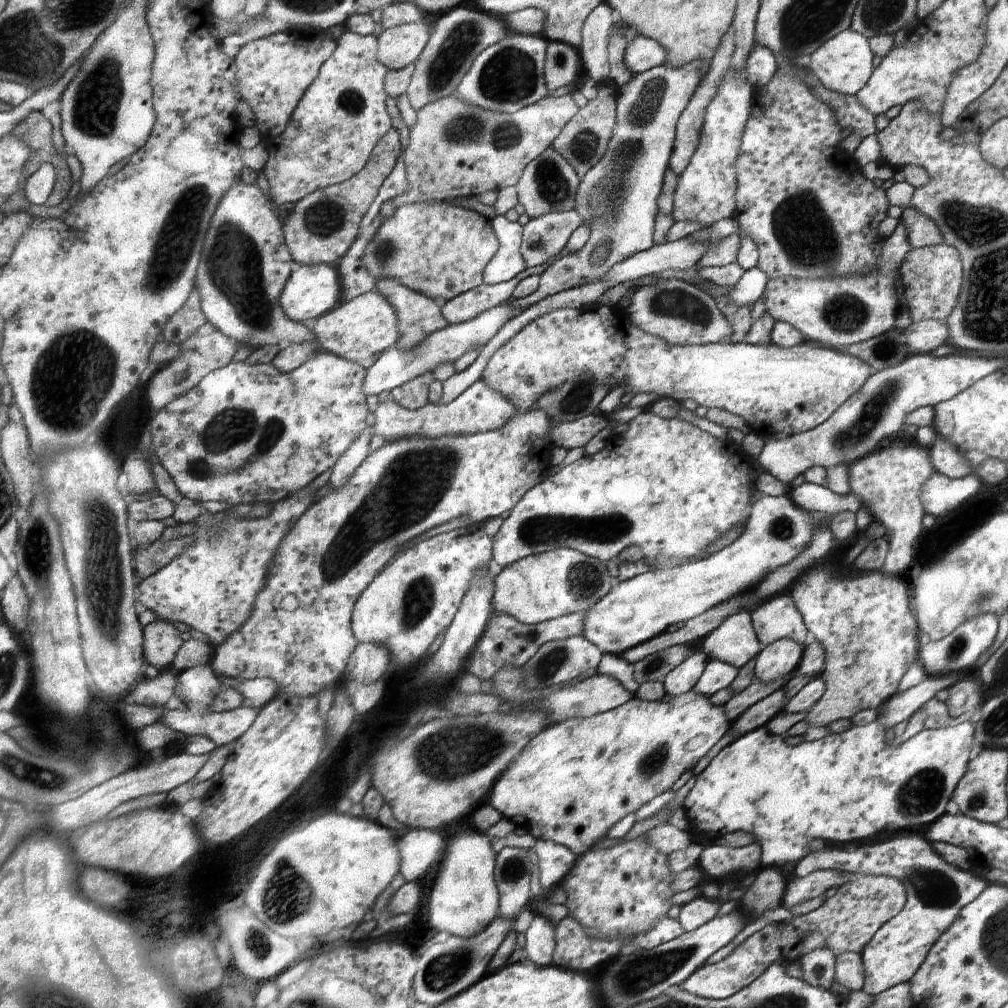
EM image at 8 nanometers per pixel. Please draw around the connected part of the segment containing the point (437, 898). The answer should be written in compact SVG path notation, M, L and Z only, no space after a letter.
M462 826L464 832L446 837L446 852L442 862L438 864L438 872L434 878L432 894L430 894L430 924L432 932L446 932L450 936L470 938L491 924L496 916L499 916L499 887L494 880L494 869L496 864L496 852L491 844L491 839L486 833L476 831L470 826Z

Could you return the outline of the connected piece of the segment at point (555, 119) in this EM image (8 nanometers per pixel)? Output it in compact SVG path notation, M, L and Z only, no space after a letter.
M456 93L427 104L417 112L416 124L410 128L409 143L404 150L408 190L400 198L395 198L394 204L402 206L414 202L438 202L448 198L476 196L488 191L498 193L500 189L514 186L520 180L526 164L551 146L579 110L572 93L558 97L549 94L538 103L512 114L482 110L460 100Z

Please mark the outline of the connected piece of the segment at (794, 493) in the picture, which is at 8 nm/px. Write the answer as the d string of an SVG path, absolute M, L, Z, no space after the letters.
M805 482L793 488L788 494L789 498L804 510L814 510L814 512L857 512L863 507L864 502L856 496L854 492L840 496L834 494L828 487L818 486Z

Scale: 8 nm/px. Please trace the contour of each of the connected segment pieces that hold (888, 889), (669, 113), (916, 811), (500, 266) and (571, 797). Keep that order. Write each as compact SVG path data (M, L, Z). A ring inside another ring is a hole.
M885 875L860 876L838 887L836 894L812 912L773 923L755 932L720 962L699 968L686 982L680 984L680 988L707 999L725 999L754 983L778 960L785 965L801 963L803 956L818 947L830 948L835 957L845 952L861 954L876 931L888 920L894 919L906 906L906 902L907 888L900 880Z
M694 60L680 68L666 68L660 65L646 72L636 73L632 80L621 86L616 103L616 124L612 128L607 151L604 152L600 162L581 178L576 191L574 209L581 214L584 222L590 224L587 243L578 252L554 260L552 265L541 273L538 288L530 296L509 302L514 306L517 315L538 301L547 299L548 296L592 283L592 280L604 276L614 264L626 260L637 252L648 250L654 244L652 234L658 214L658 194L662 192L664 176L670 167L680 115L686 110L687 104L691 102L695 91L699 88L699 83L702 82L700 68L702 68L702 60Z
M876 719L866 725L853 725L852 728L848 728L846 732L840 734L830 732L826 734L826 737L815 741L788 745L784 742L783 736L772 735L765 726L752 730L752 732L737 738L732 744L720 750L708 766L697 776L695 785L686 794L683 809L686 820L690 822L689 835L693 839L695 832L704 832L704 834L712 837L721 837L730 832L738 832L738 830L751 833L754 836L754 842L760 844L760 868L778 870L787 883L798 876L795 872L796 866L804 858L804 855L810 852L807 844L813 839L822 838L822 840L830 840L830 842L836 842L836 844L840 844L840 842L846 844L846 842L852 842L852 840L874 836L875 833L889 826L896 830L907 829L912 831L917 826L922 826L922 824L931 825L935 823L936 818L944 814L948 800L953 798L952 792L954 792L956 784L959 784L959 781L967 774L968 763L971 762L973 756L971 748L974 746L975 723L965 721L955 726L948 726L948 728L923 728L916 736L904 740L902 744L893 742L886 745L885 731L884 726Z
M495 216L491 223L499 237L499 250L483 273L483 283L489 285L508 282L527 268L523 253L520 252L523 226L518 221L510 222L504 216Z
M694 690L680 694L680 696L671 696L668 701L664 700L665 696L656 701L645 701L633 696L628 702L608 710L606 712L597 714L596 716L585 718L571 718L563 720L544 728L542 732L538 732L531 742L524 746L523 752L512 762L511 767L496 780L495 786L492 788L491 805L503 815L507 820L508 826L519 826L524 828L526 832L530 833L536 840L551 840L556 844L566 846L571 849L577 857L583 855L586 851L594 848L594 845L606 836L611 826L614 826L618 820L622 820L624 816L630 812L636 812L640 807L651 802L656 796L662 795L663 792L670 791L674 782L678 780L684 772L693 769L696 763L708 754L708 750L726 734L731 728L731 722L728 721L727 713L724 712L724 706L712 704L708 697L702 694L696 694Z

